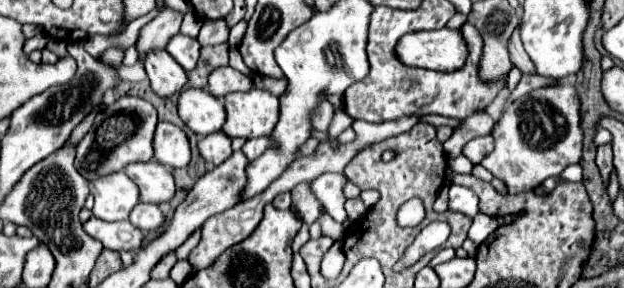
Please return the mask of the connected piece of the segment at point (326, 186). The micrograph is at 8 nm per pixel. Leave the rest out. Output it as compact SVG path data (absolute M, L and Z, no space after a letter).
M325 172L321 174L319 178L315 178L309 186L311 186L311 192L319 198L319 202L327 208L327 214L337 220L337 222L347 222L347 212L343 208L345 204L345 196L343 196L343 182L345 182L345 176L343 174L331 174L331 172Z

